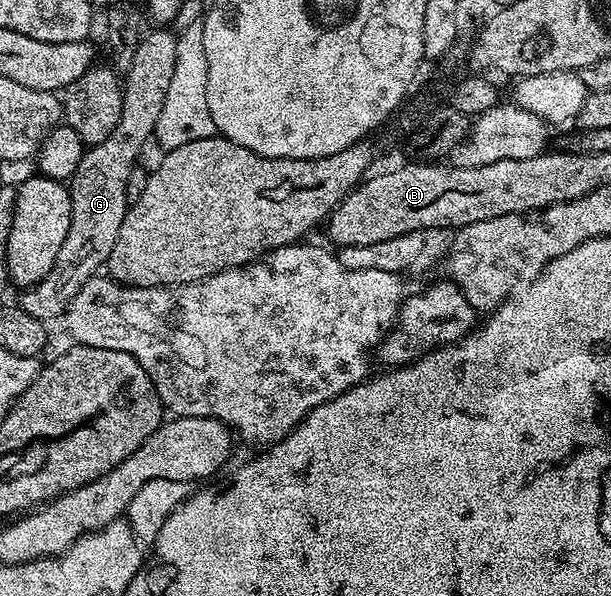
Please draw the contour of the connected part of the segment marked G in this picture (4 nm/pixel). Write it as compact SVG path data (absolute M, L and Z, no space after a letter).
M165 27L150 28L142 37L139 47L135 47L135 59L131 59L131 67L123 75L121 91L123 107L119 115L119 123L115 131L107 135L107 139L86 148L75 175L68 182L71 195L71 227L67 231L67 239L63 239L63 247L59 247L59 255L51 272L37 285L28 286L22 292L25 294L19 298L21 309L27 311L27 315L35 315L35 319L52 323L56 317L57 320L64 318L65 311L69 308L69 300L79 295L83 283L87 283L102 272L111 255L111 247L115 247L115 239L119 239L119 227L123 227L125 212L130 206L127 199L127 179L131 179L135 166L140 162L137 160L140 159L145 144L151 141L157 132L159 115L163 111L163 99L167 99L167 87L171 87L171 75L175 75L178 34L169 32L173 31Z

